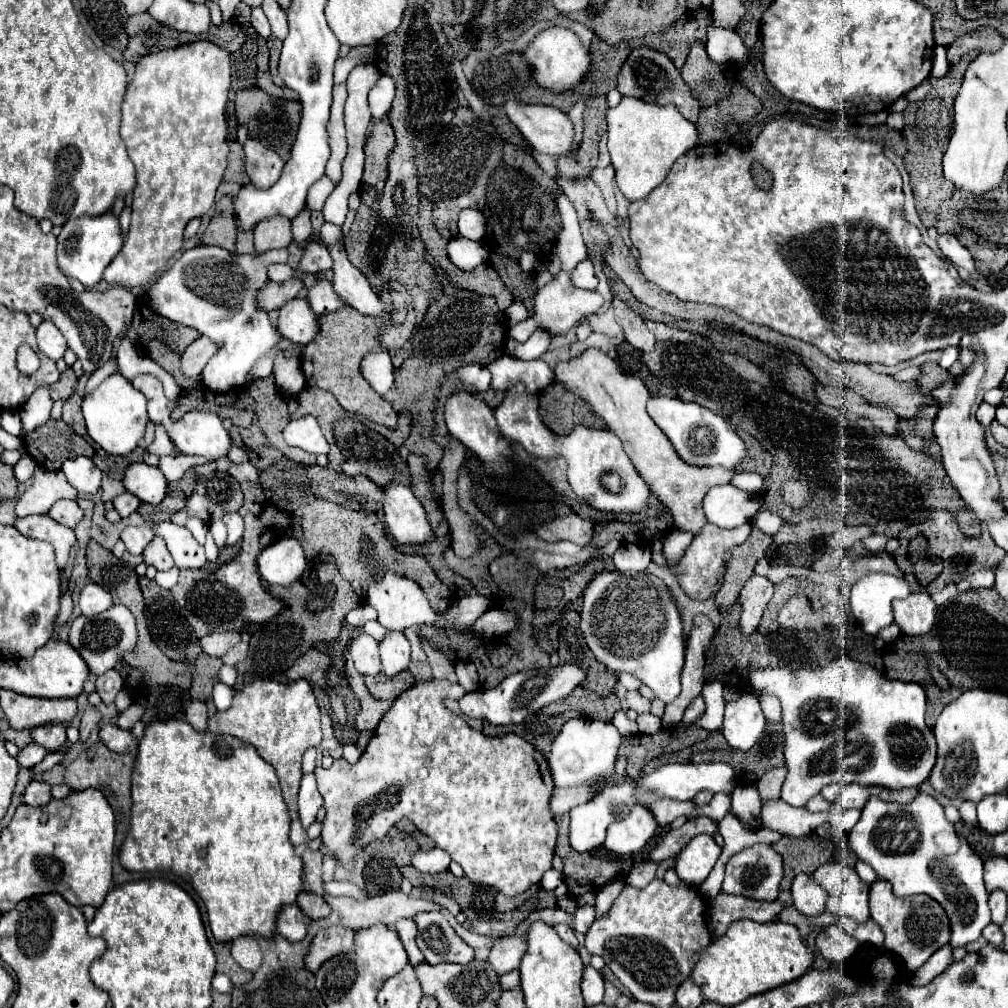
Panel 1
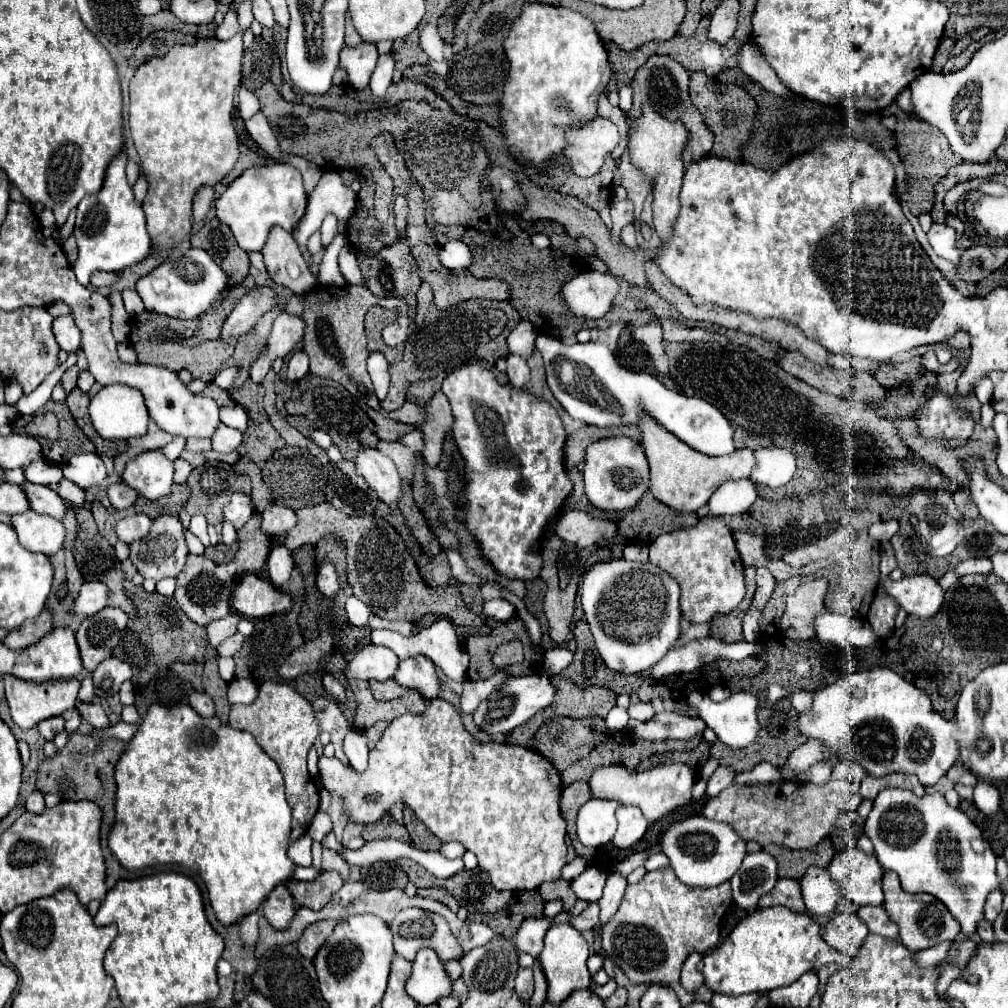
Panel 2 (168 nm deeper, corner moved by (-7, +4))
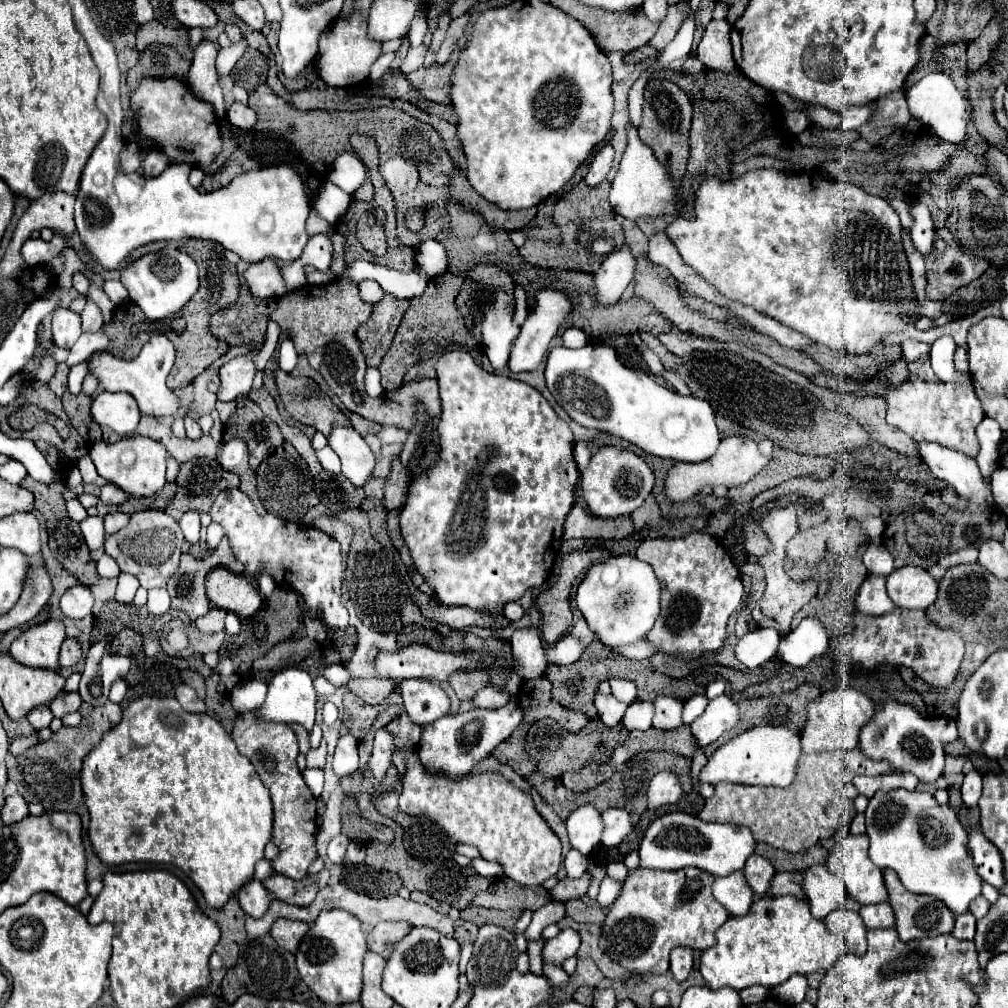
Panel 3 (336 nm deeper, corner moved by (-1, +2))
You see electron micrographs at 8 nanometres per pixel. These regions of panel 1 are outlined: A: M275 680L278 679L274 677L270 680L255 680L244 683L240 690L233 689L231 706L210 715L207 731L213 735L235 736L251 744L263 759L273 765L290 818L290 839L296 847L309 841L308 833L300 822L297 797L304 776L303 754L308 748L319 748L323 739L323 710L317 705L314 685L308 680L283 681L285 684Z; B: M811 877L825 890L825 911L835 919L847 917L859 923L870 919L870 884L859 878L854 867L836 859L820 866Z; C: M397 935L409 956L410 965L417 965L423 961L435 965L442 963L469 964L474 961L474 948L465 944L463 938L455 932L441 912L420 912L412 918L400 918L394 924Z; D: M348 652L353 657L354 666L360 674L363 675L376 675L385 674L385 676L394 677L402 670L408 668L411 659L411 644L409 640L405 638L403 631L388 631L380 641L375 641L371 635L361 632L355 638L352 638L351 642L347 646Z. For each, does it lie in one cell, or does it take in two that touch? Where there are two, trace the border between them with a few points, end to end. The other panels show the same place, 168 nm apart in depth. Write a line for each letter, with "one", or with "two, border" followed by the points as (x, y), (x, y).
A: one
B: one
C: two, border (413, 917), (412, 919), (417, 928), (416, 944), (424, 960)
D: two, border (378, 641), (377, 650), (382, 672)

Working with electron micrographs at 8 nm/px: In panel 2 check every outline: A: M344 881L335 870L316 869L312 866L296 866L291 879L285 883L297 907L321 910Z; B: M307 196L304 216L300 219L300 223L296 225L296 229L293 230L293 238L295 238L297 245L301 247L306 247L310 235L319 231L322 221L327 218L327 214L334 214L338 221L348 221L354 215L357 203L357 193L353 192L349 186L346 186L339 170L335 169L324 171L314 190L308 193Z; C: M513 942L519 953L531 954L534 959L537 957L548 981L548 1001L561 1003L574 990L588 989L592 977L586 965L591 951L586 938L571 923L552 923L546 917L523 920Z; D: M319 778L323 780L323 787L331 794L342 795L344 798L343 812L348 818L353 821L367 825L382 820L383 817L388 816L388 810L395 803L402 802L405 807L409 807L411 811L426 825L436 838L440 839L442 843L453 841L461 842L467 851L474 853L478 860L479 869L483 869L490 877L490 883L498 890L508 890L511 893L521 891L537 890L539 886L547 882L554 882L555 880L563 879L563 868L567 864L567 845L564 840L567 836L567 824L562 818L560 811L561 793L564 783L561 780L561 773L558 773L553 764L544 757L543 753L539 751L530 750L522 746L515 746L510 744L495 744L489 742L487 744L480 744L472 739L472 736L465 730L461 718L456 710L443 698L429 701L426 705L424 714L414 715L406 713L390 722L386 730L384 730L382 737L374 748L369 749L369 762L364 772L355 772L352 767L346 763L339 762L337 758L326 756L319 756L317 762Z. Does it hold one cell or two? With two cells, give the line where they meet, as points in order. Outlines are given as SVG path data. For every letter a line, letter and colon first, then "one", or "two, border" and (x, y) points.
A: two, border (323, 870), (310, 880), (291, 879)
B: one
C: two, border (553, 923), (545, 932), (543, 947), (537, 956)
D: one

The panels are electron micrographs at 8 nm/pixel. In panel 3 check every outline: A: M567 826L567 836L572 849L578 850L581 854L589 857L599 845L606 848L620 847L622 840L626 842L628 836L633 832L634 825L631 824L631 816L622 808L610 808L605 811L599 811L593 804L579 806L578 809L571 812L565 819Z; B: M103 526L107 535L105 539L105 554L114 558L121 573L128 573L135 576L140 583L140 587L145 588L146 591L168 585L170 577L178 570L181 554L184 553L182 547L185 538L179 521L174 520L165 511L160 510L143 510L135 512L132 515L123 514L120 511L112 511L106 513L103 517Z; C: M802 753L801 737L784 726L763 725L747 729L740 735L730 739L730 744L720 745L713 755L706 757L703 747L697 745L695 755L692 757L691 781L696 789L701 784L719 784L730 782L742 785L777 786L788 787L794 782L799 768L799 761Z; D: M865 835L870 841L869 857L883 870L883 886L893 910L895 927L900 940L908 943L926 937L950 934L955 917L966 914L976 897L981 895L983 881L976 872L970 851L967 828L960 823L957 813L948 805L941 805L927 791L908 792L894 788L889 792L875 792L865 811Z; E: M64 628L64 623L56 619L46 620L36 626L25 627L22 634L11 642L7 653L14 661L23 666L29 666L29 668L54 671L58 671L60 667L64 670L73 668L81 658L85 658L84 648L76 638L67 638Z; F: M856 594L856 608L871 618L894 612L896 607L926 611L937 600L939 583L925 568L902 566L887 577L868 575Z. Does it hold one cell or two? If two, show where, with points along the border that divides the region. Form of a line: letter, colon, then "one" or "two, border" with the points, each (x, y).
A: two, border (601, 811), (603, 825), (600, 837), (601, 844)
B: two, border (130, 515), (129, 521), (124, 527), (107, 535)
C: two, border (708, 757), (698, 775), (699, 784)
D: two, border (883, 870), (889, 867), (908, 890), (936, 897), (955, 916)
E: two, border (66, 637), (61, 643), (58, 653), (59, 667)
F: two, border (886, 577), (885, 589), (887, 595), (896, 606)

